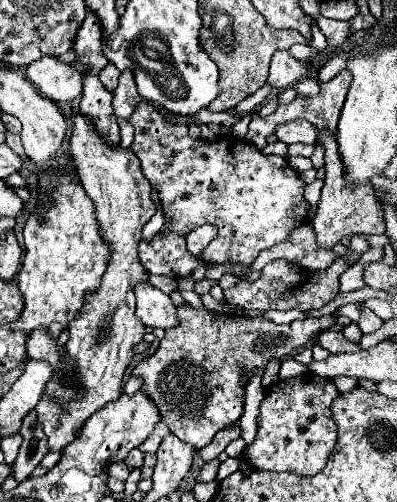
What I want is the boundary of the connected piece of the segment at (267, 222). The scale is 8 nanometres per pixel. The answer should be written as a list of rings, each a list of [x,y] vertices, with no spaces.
[[[141,102],[131,118],[135,128],[135,140],[131,150],[141,160],[141,168],[145,178],[159,190],[159,198],[163,204],[163,212],[167,216],[165,228],[171,228],[167,236],[157,234],[153,242],[141,240],[139,244],[139,260],[149,274],[165,274],[171,278],[181,278],[191,274],[197,268],[197,258],[191,256],[185,248],[185,234],[203,226],[215,224],[219,228],[217,238],[203,252],[205,262],[243,262],[251,264],[261,250],[275,246],[277,242],[285,242],[293,230],[309,220],[311,204],[305,202],[303,190],[305,182],[295,172],[287,158],[281,156],[265,156],[253,144],[235,138],[235,136],[219,136],[215,142],[207,142],[203,138],[193,140],[187,134],[187,126],[167,122],[151,102]]]

